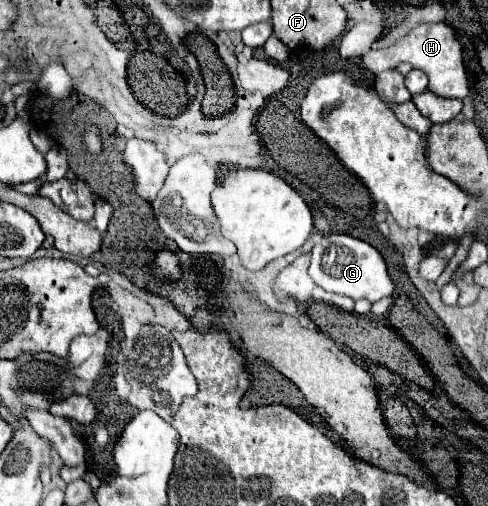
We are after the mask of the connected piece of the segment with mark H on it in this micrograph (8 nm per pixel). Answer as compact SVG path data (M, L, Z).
M421 23L413 31L409 31L405 37L401 37L397 43L393 43L387 49L369 51L363 61L365 65L375 73L375 69L381 69L381 59L395 59L411 63L415 69L421 69L429 77L429 91L437 97L447 99L465 99L469 97L469 81L463 67L463 51L459 41L455 39L455 33L445 23Z

